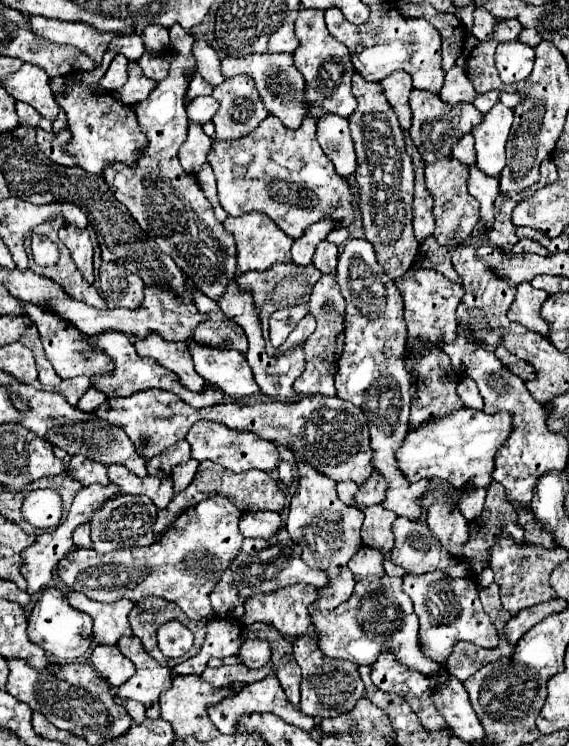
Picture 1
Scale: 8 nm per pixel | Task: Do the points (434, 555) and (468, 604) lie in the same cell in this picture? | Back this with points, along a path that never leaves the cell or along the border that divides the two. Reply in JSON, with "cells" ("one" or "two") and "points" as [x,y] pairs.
{"cells":"two","points":[[408,573],[414,575],[421,575],[434,572],[435,570],[442,570],[443,572],[445,572],[445,574],[448,574],[452,577],[474,578]]}

